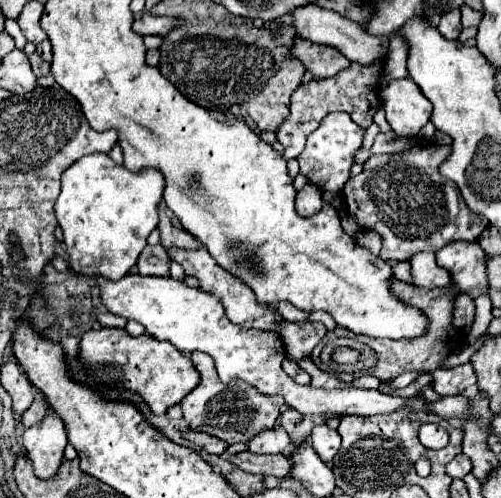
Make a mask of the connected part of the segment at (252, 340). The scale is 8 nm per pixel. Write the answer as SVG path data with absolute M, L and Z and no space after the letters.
M126 274L124 278L112 282L108 278L90 278L98 288L100 288L100 298L102 304L106 306L108 312L118 314L126 320L136 320L146 328L146 334L154 336L156 340L166 340L170 344L174 344L178 350L186 350L186 352L204 352L208 356L214 358L218 376L224 384L228 384L232 378L242 378L246 380L250 386L258 388L262 394L278 394L286 400L288 406L296 408L302 414L326 414L326 412L336 412L336 414L354 414L354 416L376 416L376 414L392 414L398 410L418 410L418 412L428 412L428 414L436 414L442 420L452 420L452 418L460 418L462 422L472 420L472 400L468 396L456 394L456 396L444 396L436 402L428 402L426 398L420 396L412 396L412 398L404 398L404 396L390 396L390 394L380 394L380 390L366 390L366 388L344 388L344 390L316 390L312 386L300 386L296 384L284 370L282 370L282 360L284 360L284 344L280 340L280 336L276 332L264 332L264 330L246 330L242 326L232 324L226 314L224 308L220 304L218 298L214 298L212 294L206 294L202 290L190 288L186 286L182 280L174 280L170 276L166 278L156 278L156 276L140 276L140 274Z

